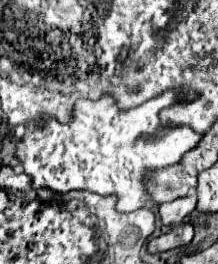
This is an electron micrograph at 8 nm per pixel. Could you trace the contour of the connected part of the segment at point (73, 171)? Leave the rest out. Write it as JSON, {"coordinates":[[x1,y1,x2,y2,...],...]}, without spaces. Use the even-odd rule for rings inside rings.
{"coordinates":[[166,89,162,95,128,111,120,111,110,95,102,95,96,101,80,99,74,103,70,123,60,125,50,115,44,115,40,123,28,121,26,133,16,145,16,157,24,173,32,177,34,189,46,187,54,193,82,189,98,195,116,195,118,213,142,209,152,199,142,181,158,169,180,163,202,139,202,135,188,125,164,127,160,122,160,111,172,107,178,99,178,89]]}

